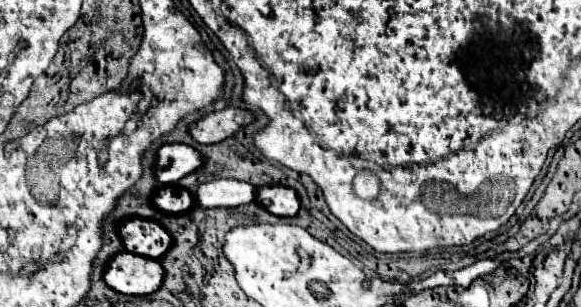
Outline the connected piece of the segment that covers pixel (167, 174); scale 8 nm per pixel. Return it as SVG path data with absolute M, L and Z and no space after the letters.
M185 143L163 145L157 155L157 181L175 183L205 163L201 151Z

